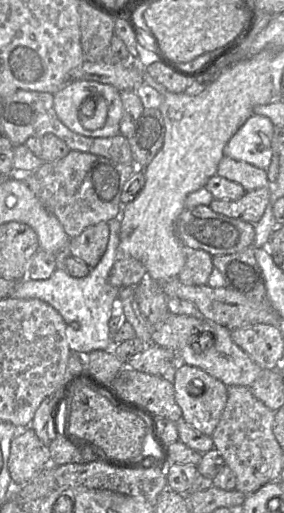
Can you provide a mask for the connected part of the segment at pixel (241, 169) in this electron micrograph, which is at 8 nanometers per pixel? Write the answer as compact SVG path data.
M224 156L219 162L217 175L240 184L246 192L268 187L267 171L244 161Z

